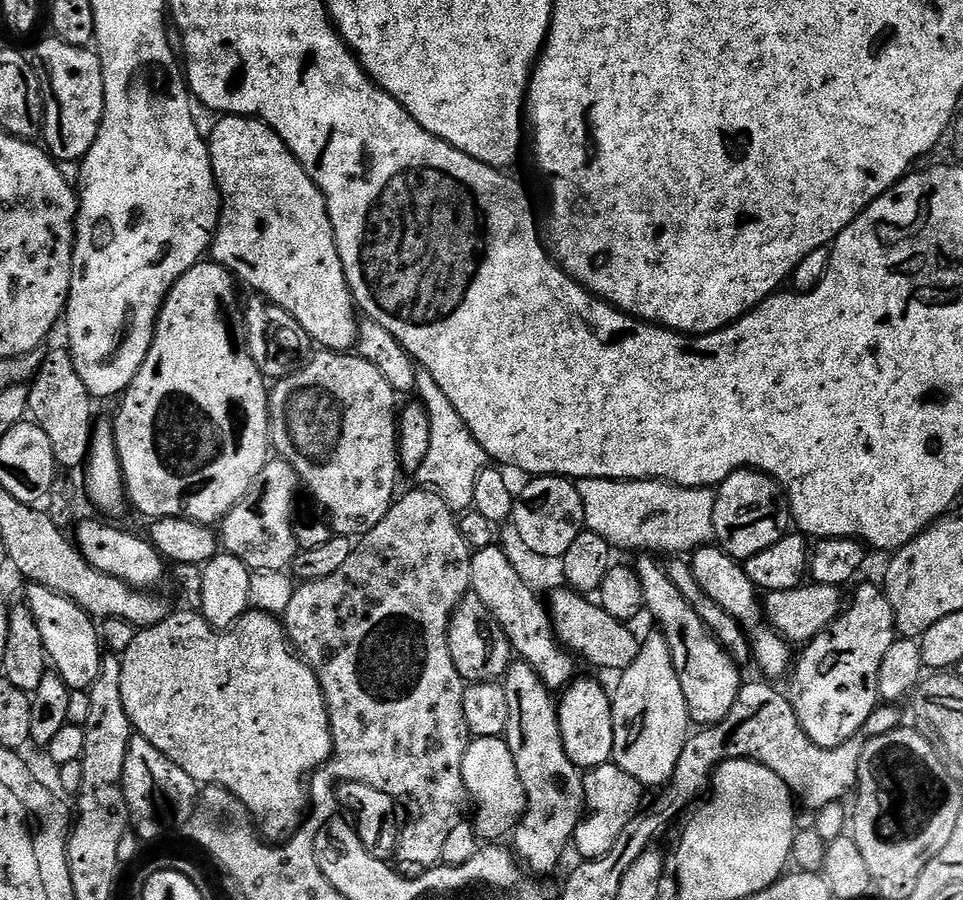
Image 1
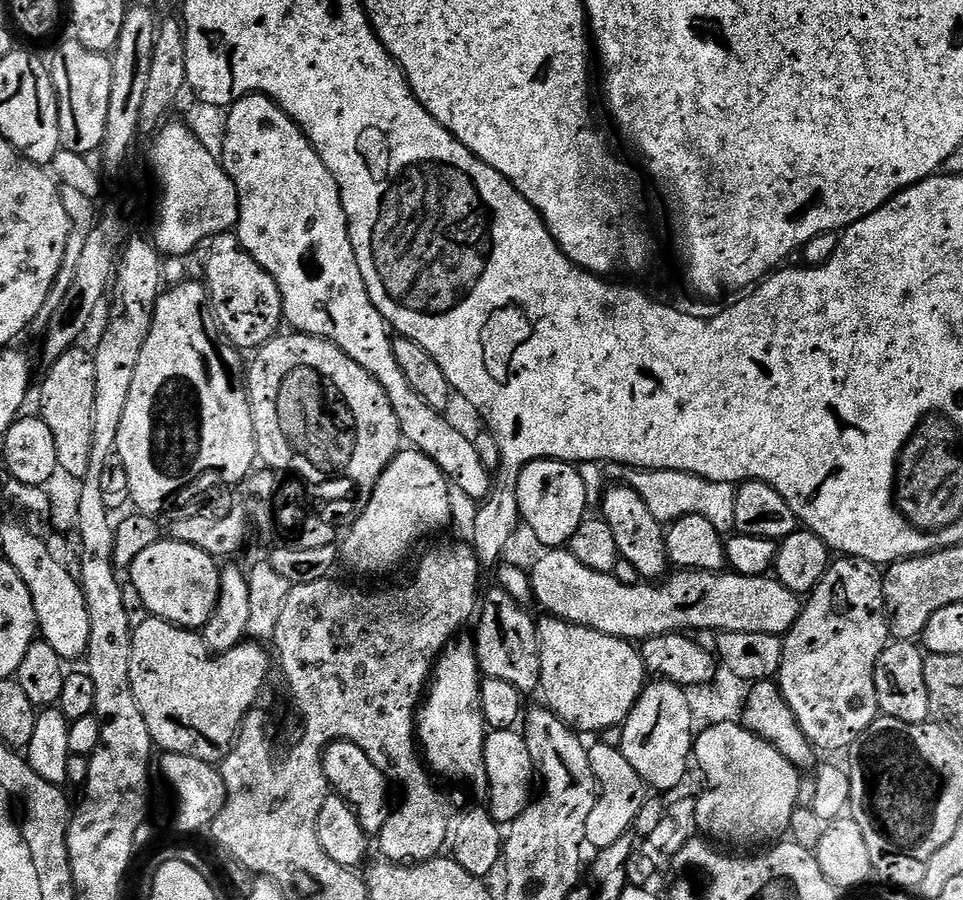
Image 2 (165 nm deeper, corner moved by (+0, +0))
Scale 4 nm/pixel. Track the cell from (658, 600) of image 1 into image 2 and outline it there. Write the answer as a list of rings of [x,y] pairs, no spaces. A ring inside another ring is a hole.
[[[612,486],[604,496],[604,512],[602,518],[614,530],[614,542],[618,542],[620,559],[630,562],[634,570],[638,570],[641,581],[656,582],[667,577],[670,572],[670,561],[666,550],[665,525],[650,514],[646,502],[638,498],[638,494],[627,486]]]

